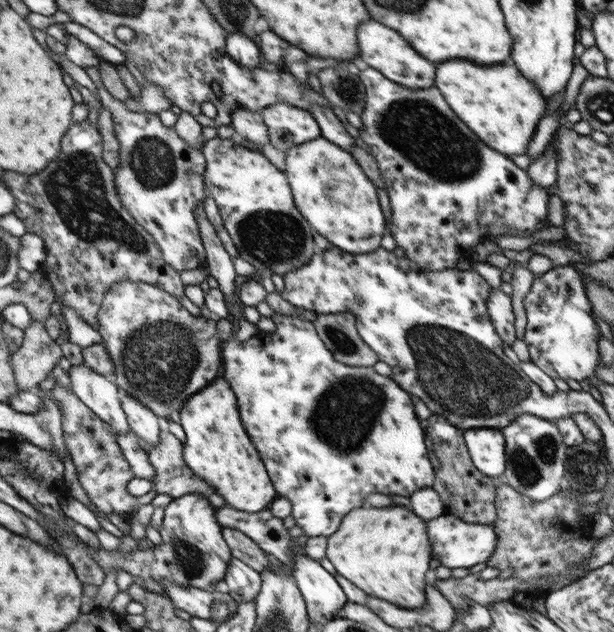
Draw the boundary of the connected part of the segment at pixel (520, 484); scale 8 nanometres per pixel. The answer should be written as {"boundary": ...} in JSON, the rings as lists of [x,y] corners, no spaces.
{"boundary":[[[521,414],[501,431],[506,441],[507,465],[502,474],[504,482],[532,500],[550,499],[558,493],[564,485],[565,458],[568,450],[558,427],[551,421],[533,414]]]}

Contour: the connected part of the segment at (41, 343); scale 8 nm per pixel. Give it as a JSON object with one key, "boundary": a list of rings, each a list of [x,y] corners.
{"boundary":[[[33,320],[24,330],[23,343],[12,355],[19,390],[35,390],[52,373],[63,357],[61,341],[53,339],[46,330],[45,320]]]}

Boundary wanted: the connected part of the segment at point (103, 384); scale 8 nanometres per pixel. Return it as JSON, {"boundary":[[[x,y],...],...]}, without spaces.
{"boundary":[[[86,363],[71,366],[67,373],[73,393],[98,418],[107,422],[116,434],[130,430],[127,416],[121,407],[121,393],[116,384],[92,370]]]}

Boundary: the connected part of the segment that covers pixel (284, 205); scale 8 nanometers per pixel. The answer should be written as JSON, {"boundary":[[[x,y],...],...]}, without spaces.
{"boundary":[[[217,136],[209,139],[203,143],[201,152],[206,160],[203,177],[208,195],[216,201],[239,257],[256,267],[257,276],[267,275],[268,272],[284,275],[308,264],[317,250],[312,238],[314,232],[292,202],[291,186],[285,173],[271,164],[262,152],[240,146],[236,137],[222,139]]]}

